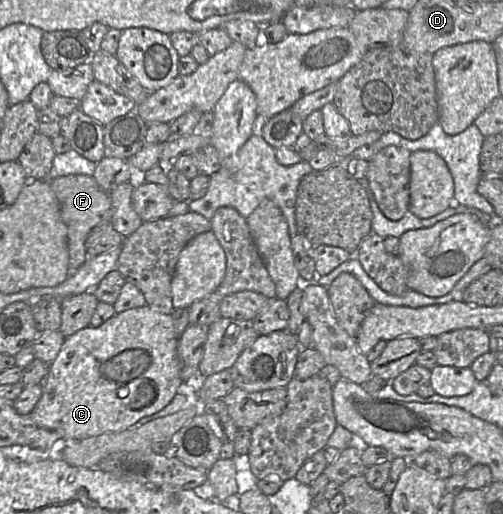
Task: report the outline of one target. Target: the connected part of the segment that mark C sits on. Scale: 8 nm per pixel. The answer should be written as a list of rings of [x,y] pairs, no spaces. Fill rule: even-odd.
[[[148,305],[117,313],[98,327],[89,325],[66,337],[42,382],[42,396],[30,413],[32,420],[38,426],[56,432],[64,439],[83,439],[135,428],[140,419],[167,406],[183,383],[182,362],[177,350],[179,337],[172,315],[157,312]],[[136,378],[148,378],[153,381],[157,387],[157,397],[149,406],[132,410],[128,406],[132,400],[129,383]]]

